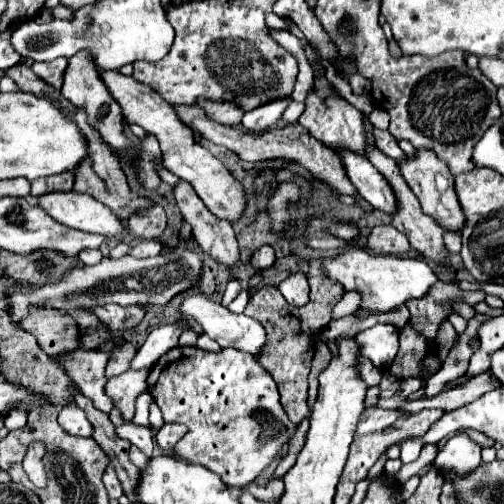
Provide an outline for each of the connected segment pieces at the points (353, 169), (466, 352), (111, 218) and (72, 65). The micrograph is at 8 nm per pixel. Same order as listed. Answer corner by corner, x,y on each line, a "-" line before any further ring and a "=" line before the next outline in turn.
338,152
338,154
358,194
362,194
362,198
366,198
376,210
382,210
390,216
396,214
398,204
394,190
388,184
388,180
372,166
372,162
368,162
368,158
360,158
358,154
348,154
348,152
=
478,314
476,320
470,320
468,322
468,328
464,334
458,336
458,344
450,350
448,358
444,360
444,366
440,368
440,372
436,376
432,376
432,380
428,380
426,388
424,388
424,396
434,396
438,392
444,390
444,386
460,376
466,374
468,370
468,362
470,362
470,356
472,356
472,348
468,344
470,338
476,336
476,328
478,328
478,322
480,320
486,320
488,316
484,314
=
46,194
38,202
56,222
74,230
102,234
106,238
118,238
128,230
120,216
88,194
=
82,50
80,54
72,56
68,60
68,66
64,70
64,84
60,88
62,96
68,98
74,106
78,108
84,108
86,114
88,114
88,120
92,126
96,126
102,134
102,138
112,146
116,148
118,152
124,152
124,150
130,150
132,148
132,142
128,140
128,136
124,134
124,120
122,120
122,110
120,110
120,104
112,98
110,90
106,88
106,84
102,82
100,78
100,68
96,66
92,54
88,50

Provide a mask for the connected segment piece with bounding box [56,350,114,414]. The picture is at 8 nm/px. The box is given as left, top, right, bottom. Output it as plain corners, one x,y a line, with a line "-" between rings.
80,350
72,362
64,362
64,358
56,358
56,362
62,362
62,366
68,370
68,376
74,382
74,388
78,388
84,396
88,396
94,406
106,414
114,408
114,400
106,396
104,386
108,382
104,370
110,360
110,352
98,352
98,350

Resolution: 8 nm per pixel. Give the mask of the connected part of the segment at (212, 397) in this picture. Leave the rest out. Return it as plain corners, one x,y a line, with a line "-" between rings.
174,348
156,362
148,376
148,384
152,398
162,410
164,422
180,422
188,426
188,434
174,446
174,456
206,466
208,470
216,472
226,486
248,486
258,476
258,462
270,462
274,456
282,458
288,452
288,444
298,428
284,412
276,382
270,372
254,358
244,358
232,348
224,348
220,352

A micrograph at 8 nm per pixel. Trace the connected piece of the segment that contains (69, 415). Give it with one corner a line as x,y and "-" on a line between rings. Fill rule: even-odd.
64,406
58,414
58,422
66,434
72,434
72,436
90,436
92,434
92,424
88,422
84,410
80,410
78,406

